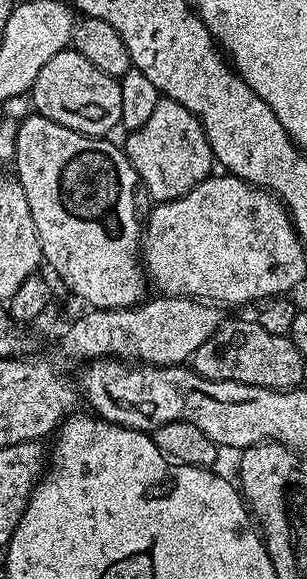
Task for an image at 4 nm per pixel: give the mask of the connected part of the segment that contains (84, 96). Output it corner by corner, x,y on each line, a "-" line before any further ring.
72,48
60,50
43,64
31,91
32,98
32,109
36,113
86,136
108,135
108,130
116,131
121,121
123,96
120,81
99,72
91,60
83,60
83,56

